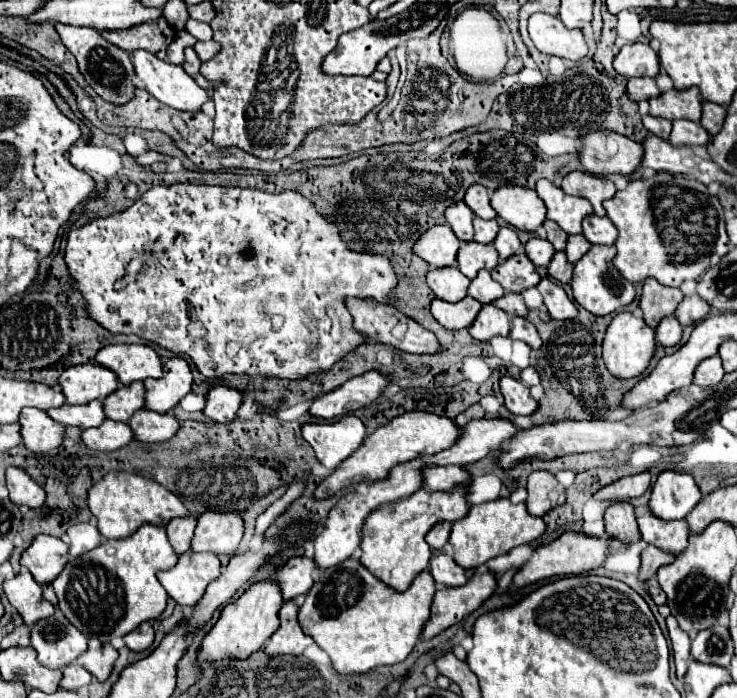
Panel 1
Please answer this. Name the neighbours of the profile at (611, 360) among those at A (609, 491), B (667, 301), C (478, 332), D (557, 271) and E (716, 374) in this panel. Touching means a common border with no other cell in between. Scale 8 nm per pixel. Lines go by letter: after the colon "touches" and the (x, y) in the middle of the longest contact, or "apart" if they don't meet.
A: apart
B: touches (646, 322)
C: apart
D: apart
E: apart

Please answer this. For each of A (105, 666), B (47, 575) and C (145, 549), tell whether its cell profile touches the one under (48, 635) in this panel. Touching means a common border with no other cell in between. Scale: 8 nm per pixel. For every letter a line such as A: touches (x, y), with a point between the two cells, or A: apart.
A: touches (86, 648)
B: apart
C: touches (72, 623)

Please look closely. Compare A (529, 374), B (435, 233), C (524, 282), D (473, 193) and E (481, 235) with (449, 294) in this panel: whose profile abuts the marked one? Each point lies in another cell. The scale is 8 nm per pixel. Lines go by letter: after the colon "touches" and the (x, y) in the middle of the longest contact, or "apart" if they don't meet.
A: apart
B: touches (443, 268)
C: apart
D: apart
E: apart

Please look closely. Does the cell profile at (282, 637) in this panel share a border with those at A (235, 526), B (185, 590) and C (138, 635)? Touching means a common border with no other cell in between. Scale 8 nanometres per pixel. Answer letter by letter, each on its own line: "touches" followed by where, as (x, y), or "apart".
A: apart
B: apart
C: apart

